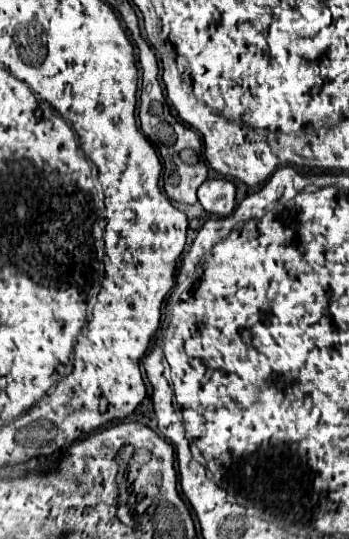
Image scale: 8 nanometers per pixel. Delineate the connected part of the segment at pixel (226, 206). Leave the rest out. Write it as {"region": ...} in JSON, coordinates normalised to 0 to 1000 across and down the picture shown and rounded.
{"region":[[[596,332],[567,351],[567,373],[596,395],[653,399],[676,380],[676,347],[653,332]]]}

